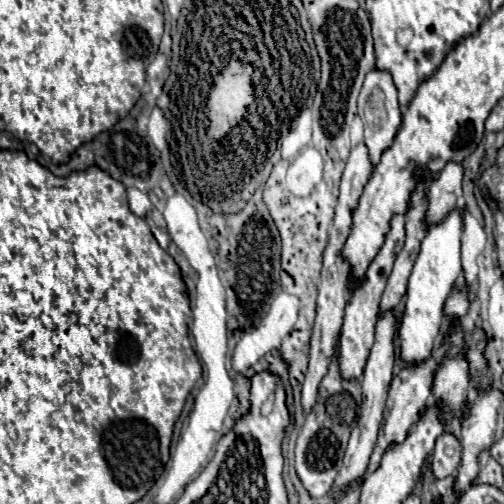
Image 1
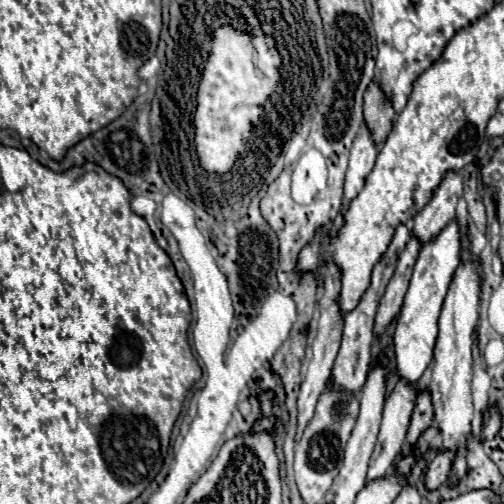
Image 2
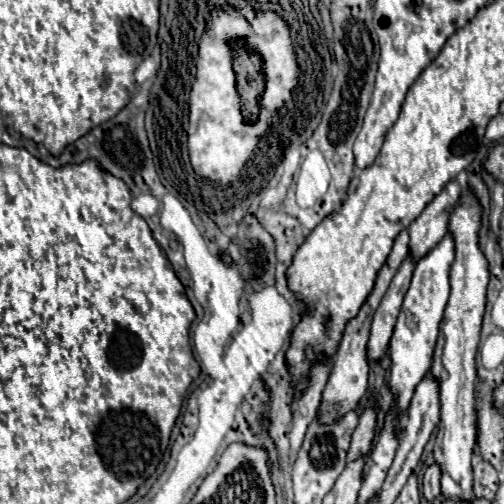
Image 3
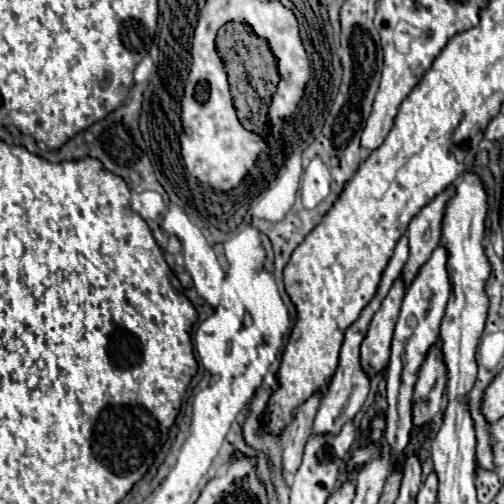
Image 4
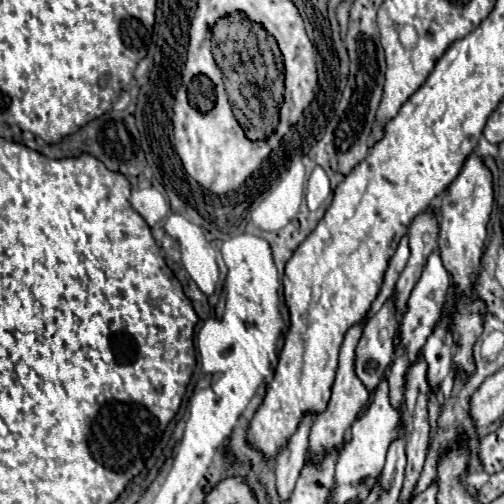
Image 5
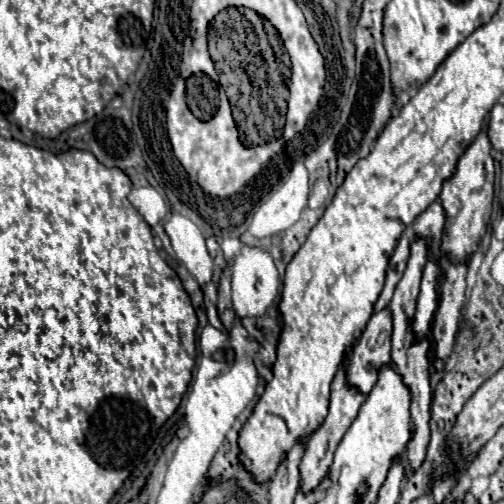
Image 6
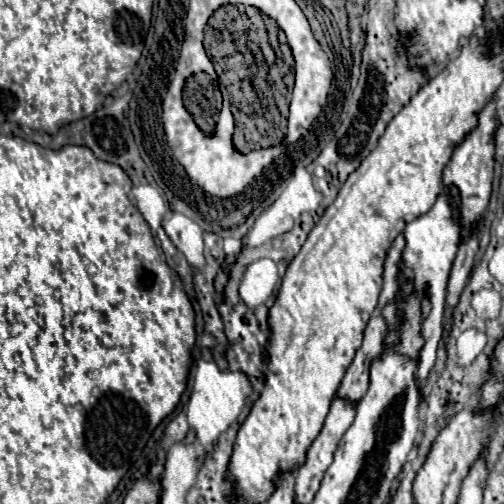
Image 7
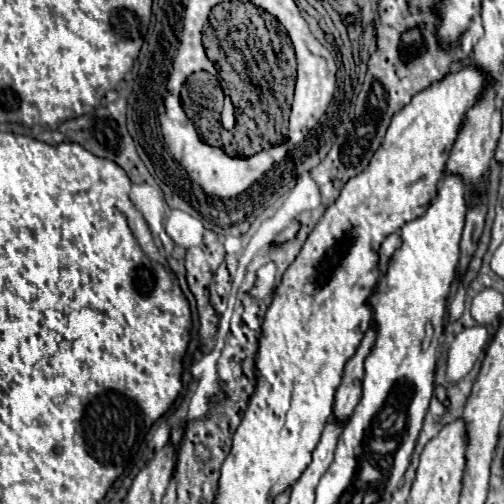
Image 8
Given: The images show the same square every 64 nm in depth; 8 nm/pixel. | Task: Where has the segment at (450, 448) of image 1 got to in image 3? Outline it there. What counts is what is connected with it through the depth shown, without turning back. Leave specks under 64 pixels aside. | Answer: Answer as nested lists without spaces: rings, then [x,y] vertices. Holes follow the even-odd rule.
[[[432,464],[422,480],[422,496],[432,502],[436,496],[440,494],[440,468],[436,464]]]

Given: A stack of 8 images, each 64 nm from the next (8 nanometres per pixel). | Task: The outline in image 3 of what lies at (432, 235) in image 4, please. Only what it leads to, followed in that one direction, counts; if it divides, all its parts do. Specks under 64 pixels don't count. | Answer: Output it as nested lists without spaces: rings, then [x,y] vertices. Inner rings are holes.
[[[448,182],[444,190],[422,210],[422,214],[408,226],[410,234],[410,252],[420,260],[428,248],[434,248],[444,234],[448,232],[448,218],[462,194],[458,182]]]

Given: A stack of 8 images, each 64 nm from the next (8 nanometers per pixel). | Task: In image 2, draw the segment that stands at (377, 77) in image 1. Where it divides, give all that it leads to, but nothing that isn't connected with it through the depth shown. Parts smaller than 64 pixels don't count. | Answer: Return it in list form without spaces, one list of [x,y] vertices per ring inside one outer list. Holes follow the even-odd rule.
[[[376,80],[368,86],[368,90],[364,94],[364,118],[372,130],[374,142],[382,144],[386,140],[386,136],[390,134],[394,110],[390,106],[390,98],[382,94]]]

